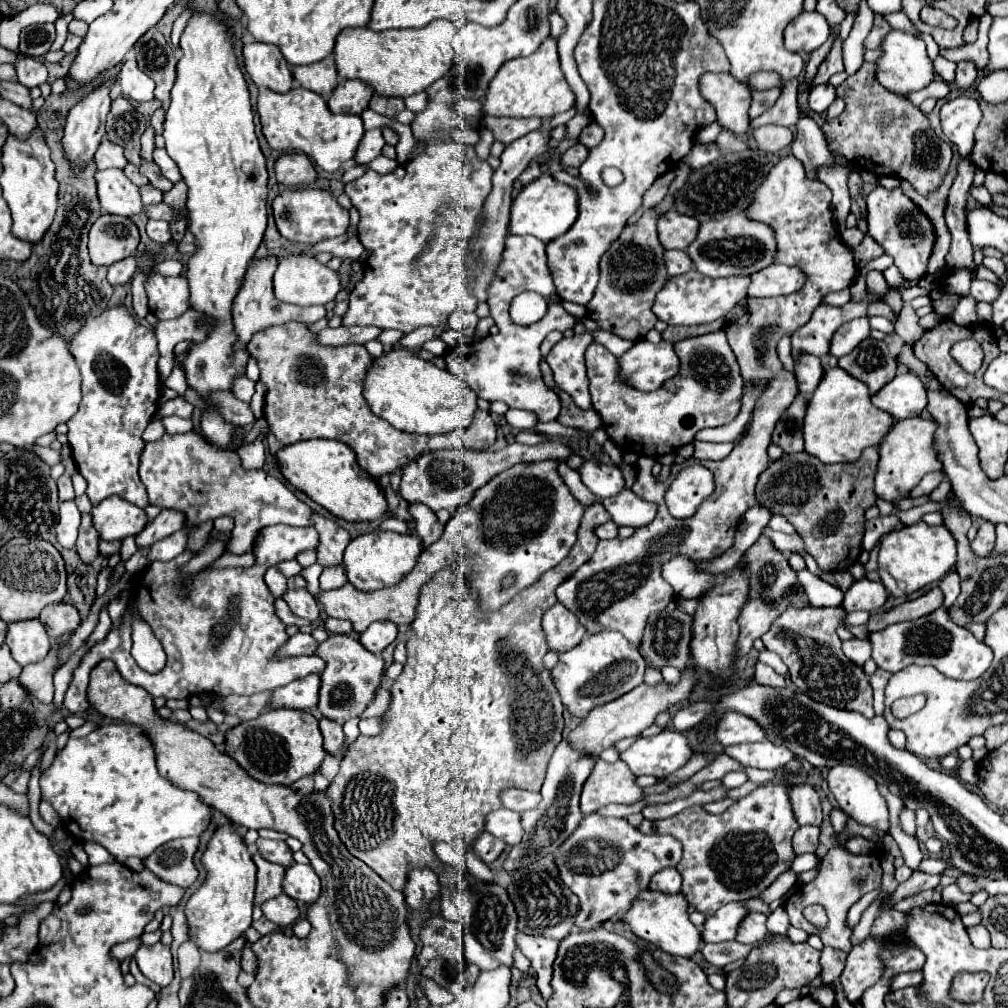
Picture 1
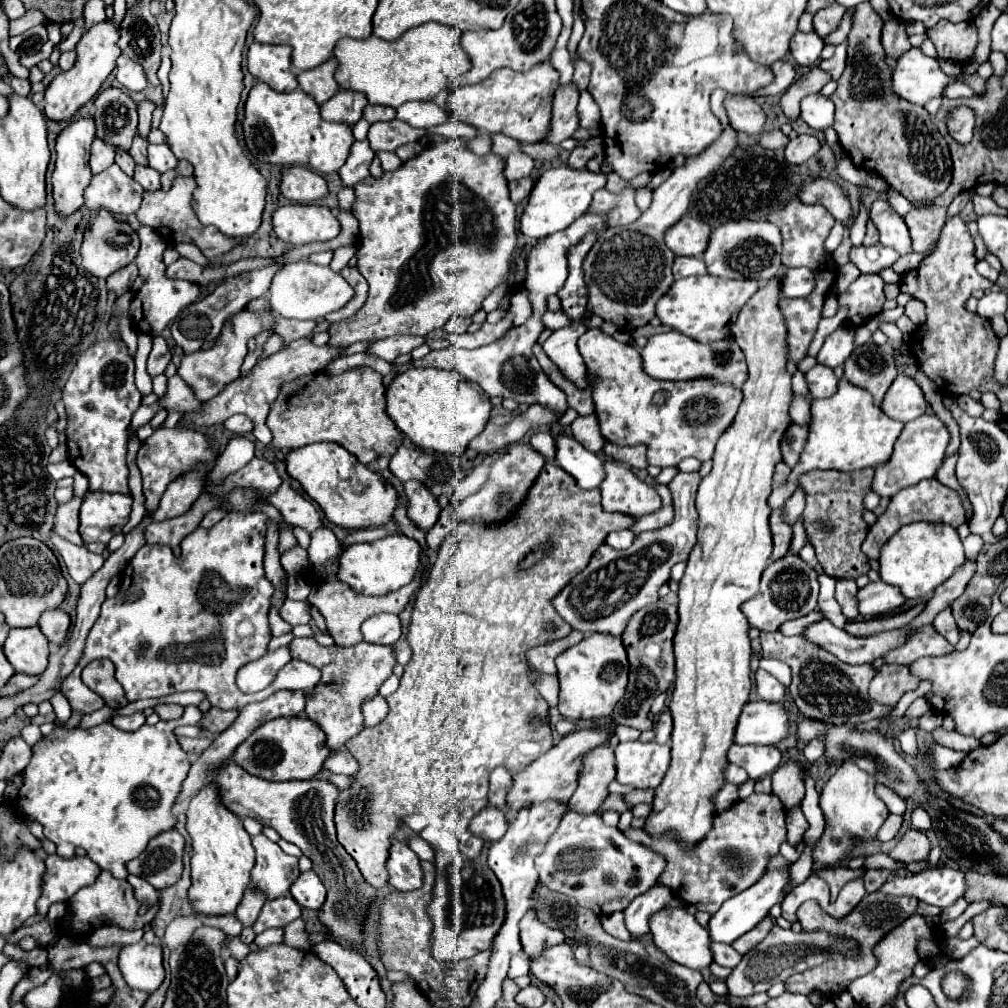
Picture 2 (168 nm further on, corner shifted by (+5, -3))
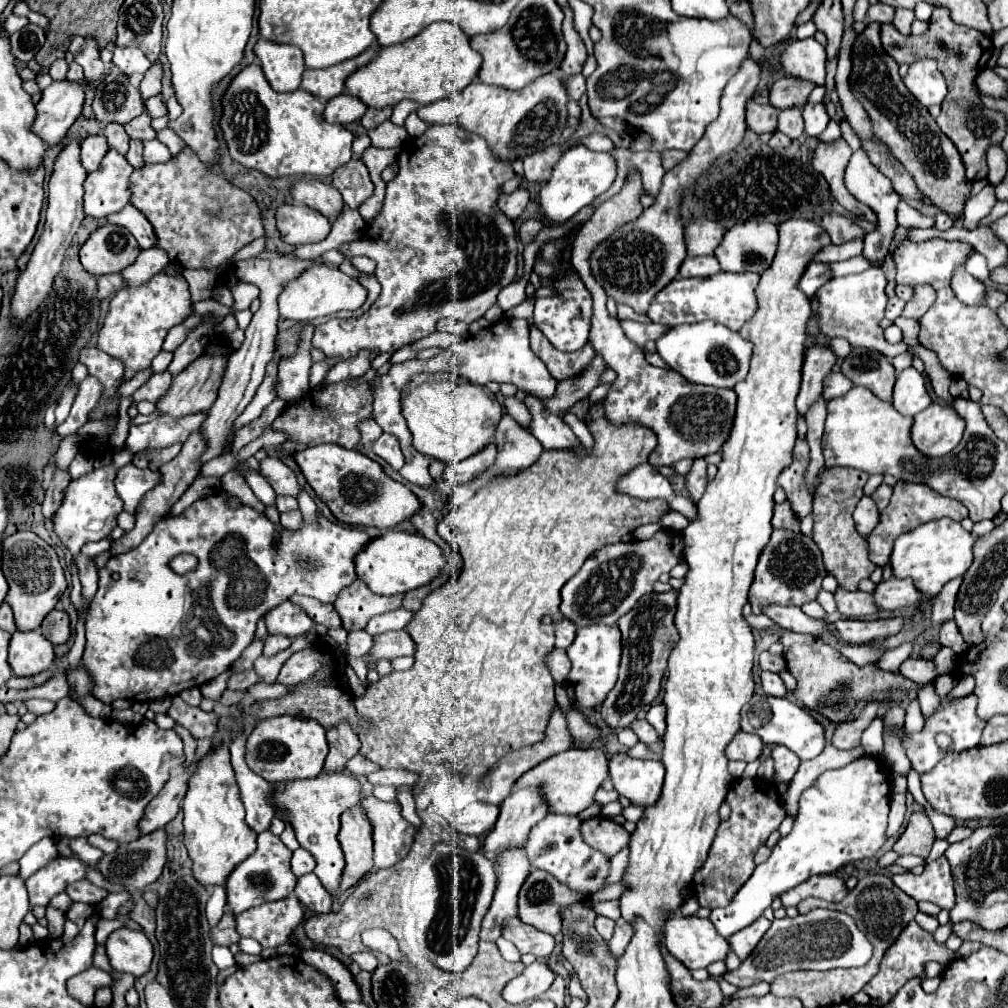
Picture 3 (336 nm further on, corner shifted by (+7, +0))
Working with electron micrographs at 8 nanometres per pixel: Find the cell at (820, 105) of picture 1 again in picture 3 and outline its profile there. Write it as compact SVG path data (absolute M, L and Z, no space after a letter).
M821 102L805 104L803 118L805 118L805 132L809 136L819 136L829 124L829 114Z

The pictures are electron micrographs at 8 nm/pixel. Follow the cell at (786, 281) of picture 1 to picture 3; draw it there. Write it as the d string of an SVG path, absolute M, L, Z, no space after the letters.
M809 262L809 266L805 268L805 274L801 276L799 290L805 292L807 296L813 296L829 278L831 278L831 272L829 272L829 266L827 264Z

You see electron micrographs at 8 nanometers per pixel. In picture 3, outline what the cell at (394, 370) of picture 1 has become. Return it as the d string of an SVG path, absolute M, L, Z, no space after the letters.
M415 374L401 392L401 410L413 434L413 446L443 462L457 464L493 440L495 428L503 416L503 408L495 394L485 386L465 382L459 374Z

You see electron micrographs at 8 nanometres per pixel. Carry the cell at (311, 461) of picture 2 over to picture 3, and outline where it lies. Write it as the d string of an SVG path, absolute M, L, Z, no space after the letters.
M319 444L297 452L293 458L299 464L307 484L343 524L393 528L421 508L419 500L405 484L391 480L375 460L357 450L347 450L337 444Z

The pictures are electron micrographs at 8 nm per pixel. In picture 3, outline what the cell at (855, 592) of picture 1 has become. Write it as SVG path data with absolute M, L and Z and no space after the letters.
M889 578L889 580L883 580L883 582L877 584L873 598L875 598L877 606L883 608L883 610L897 610L897 608L919 604L919 600L923 596L913 586L911 578L905 578L905 580Z

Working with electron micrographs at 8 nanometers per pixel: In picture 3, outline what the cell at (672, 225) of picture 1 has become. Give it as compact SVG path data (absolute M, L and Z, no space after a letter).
M697 218L687 222L685 226L685 244L687 244L687 254L689 256L703 256L703 254L713 254L713 250L719 246L725 226L715 220L707 218Z

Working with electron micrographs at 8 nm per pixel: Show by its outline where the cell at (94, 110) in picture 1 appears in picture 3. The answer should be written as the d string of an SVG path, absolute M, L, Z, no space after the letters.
M69 140L67 146L59 152L55 166L53 166L53 174L49 178L49 206L47 206L47 220L43 226L43 234L33 250L33 256L25 268L25 272L21 272L21 276L17 278L17 290L13 294L11 300L11 314L15 324L21 324L27 320L27 316L37 310L37 306L43 302L43 298L47 296L47 292L51 290L53 278L61 268L65 250L69 248L77 228L81 226L81 220L85 218L83 214L83 206L81 206L81 198L83 198L83 184L87 178L87 170L81 166L81 142L79 140Z

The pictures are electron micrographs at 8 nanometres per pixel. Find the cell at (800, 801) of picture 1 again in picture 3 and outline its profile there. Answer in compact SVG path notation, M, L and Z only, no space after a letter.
M775 746L773 750L773 760L775 760L775 776L773 776L773 784L789 784L793 774L797 772L801 760L797 758L797 754L793 754L789 748L785 746Z

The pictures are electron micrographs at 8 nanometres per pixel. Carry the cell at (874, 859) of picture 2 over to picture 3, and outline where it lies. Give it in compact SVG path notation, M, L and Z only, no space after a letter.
M900 855L894 864L910 870L915 866L924 865L925 860L914 855Z

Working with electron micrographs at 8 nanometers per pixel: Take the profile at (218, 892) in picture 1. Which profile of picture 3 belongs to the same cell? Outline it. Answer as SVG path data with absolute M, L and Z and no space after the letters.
M225 746L205 754L197 762L197 770L189 780L189 790L181 802L185 814L185 846L193 860L193 876L203 886L225 886L231 870L237 868L257 848L257 834L245 824L245 810L239 800L235 774Z

